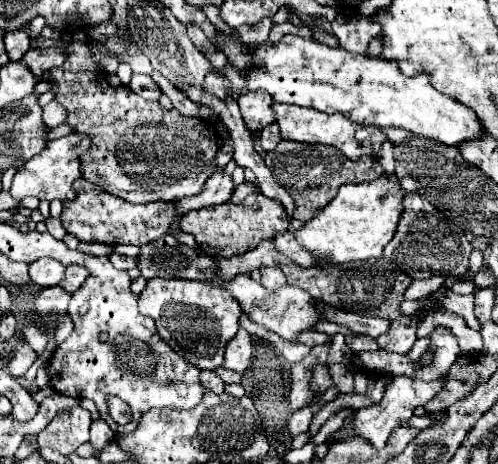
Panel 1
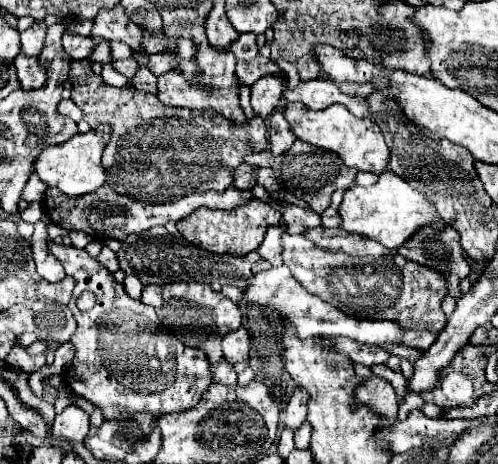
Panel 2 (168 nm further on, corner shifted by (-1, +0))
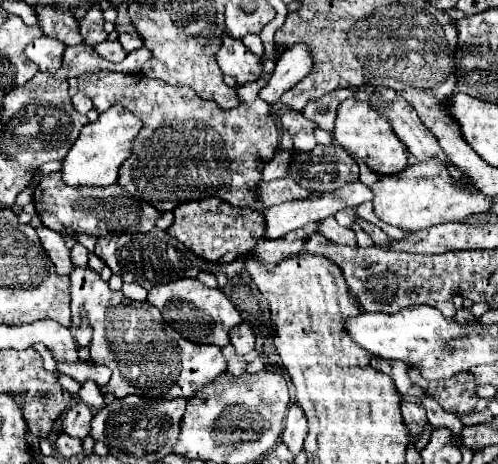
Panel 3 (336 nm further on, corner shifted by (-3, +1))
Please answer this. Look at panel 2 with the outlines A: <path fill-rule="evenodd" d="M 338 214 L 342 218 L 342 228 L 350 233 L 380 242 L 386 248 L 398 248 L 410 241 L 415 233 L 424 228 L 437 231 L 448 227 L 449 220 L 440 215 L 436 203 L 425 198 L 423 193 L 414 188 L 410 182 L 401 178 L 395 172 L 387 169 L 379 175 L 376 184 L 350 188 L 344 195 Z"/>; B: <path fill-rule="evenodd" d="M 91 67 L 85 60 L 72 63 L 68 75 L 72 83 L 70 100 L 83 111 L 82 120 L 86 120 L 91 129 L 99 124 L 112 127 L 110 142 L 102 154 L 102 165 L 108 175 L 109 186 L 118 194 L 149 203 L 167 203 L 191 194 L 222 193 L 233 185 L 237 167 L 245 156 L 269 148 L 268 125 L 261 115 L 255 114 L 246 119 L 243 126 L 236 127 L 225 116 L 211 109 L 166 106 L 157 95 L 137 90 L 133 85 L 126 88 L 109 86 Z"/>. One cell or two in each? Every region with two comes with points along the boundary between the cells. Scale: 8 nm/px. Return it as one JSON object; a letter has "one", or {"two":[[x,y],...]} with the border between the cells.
{"A":"one","B":"one"}

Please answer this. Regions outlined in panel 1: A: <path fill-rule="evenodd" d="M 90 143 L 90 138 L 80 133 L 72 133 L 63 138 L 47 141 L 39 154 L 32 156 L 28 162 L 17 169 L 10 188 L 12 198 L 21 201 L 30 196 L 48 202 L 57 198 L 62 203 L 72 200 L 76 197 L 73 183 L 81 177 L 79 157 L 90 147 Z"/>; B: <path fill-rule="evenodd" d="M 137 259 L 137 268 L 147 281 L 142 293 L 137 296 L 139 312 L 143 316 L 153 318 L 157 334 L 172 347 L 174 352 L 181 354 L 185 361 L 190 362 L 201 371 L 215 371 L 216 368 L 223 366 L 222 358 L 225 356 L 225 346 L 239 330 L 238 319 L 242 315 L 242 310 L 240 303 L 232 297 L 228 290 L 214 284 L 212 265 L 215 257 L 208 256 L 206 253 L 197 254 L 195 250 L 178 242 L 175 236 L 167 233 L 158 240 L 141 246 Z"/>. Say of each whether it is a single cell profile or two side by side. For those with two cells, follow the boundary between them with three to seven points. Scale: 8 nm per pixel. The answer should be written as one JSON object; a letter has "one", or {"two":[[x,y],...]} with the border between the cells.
{"A":"one","B":{"two":[[147,281],[155,276],[212,281]]}}

